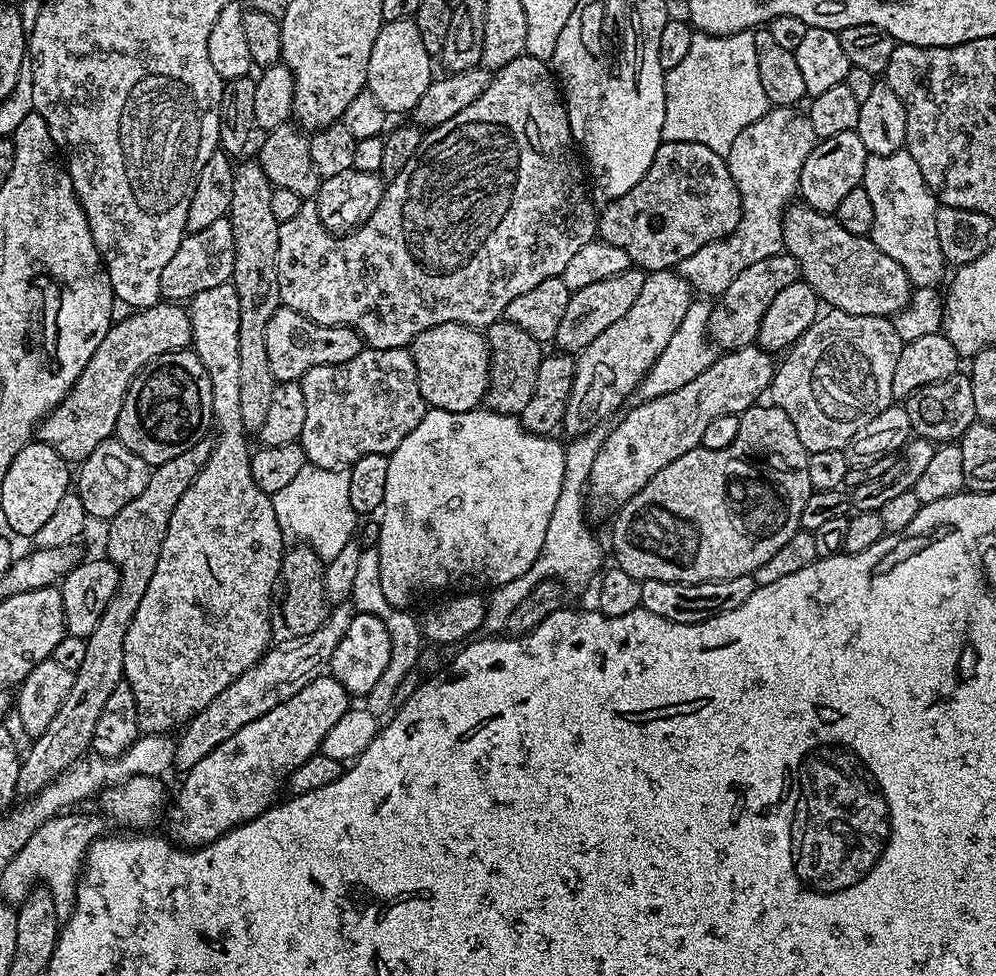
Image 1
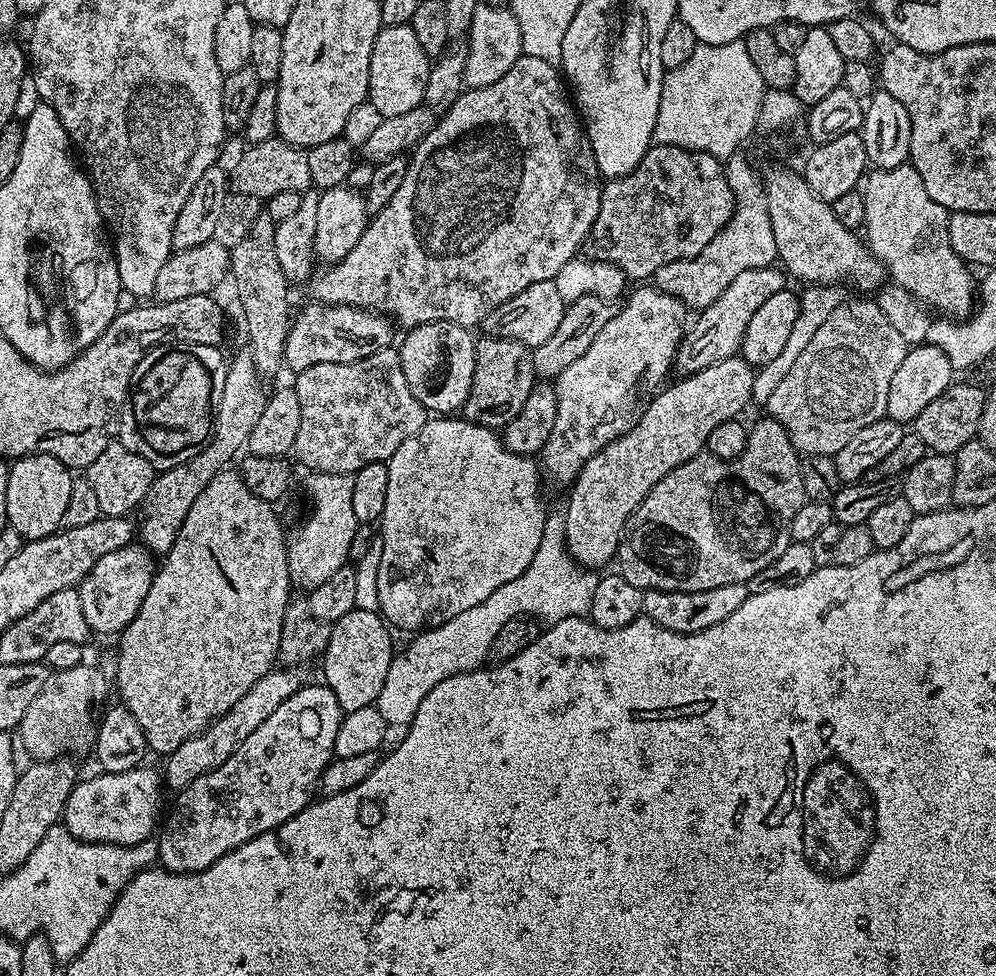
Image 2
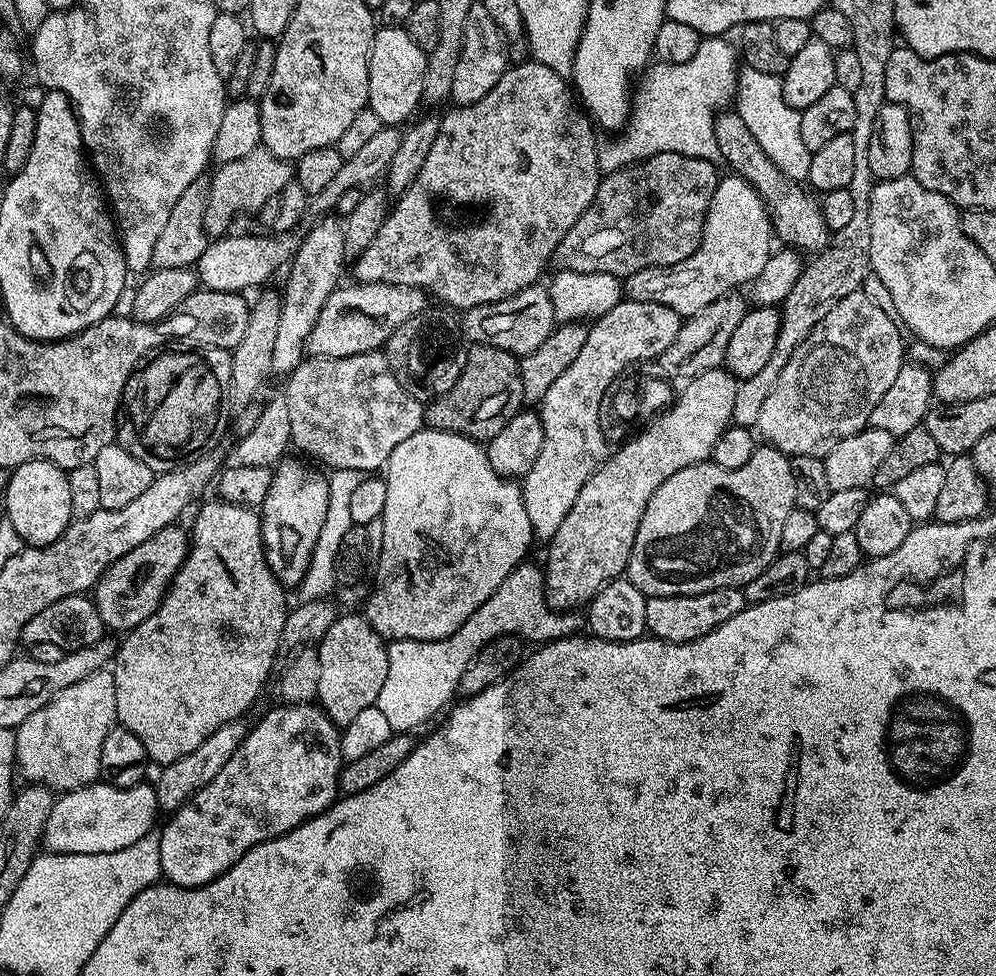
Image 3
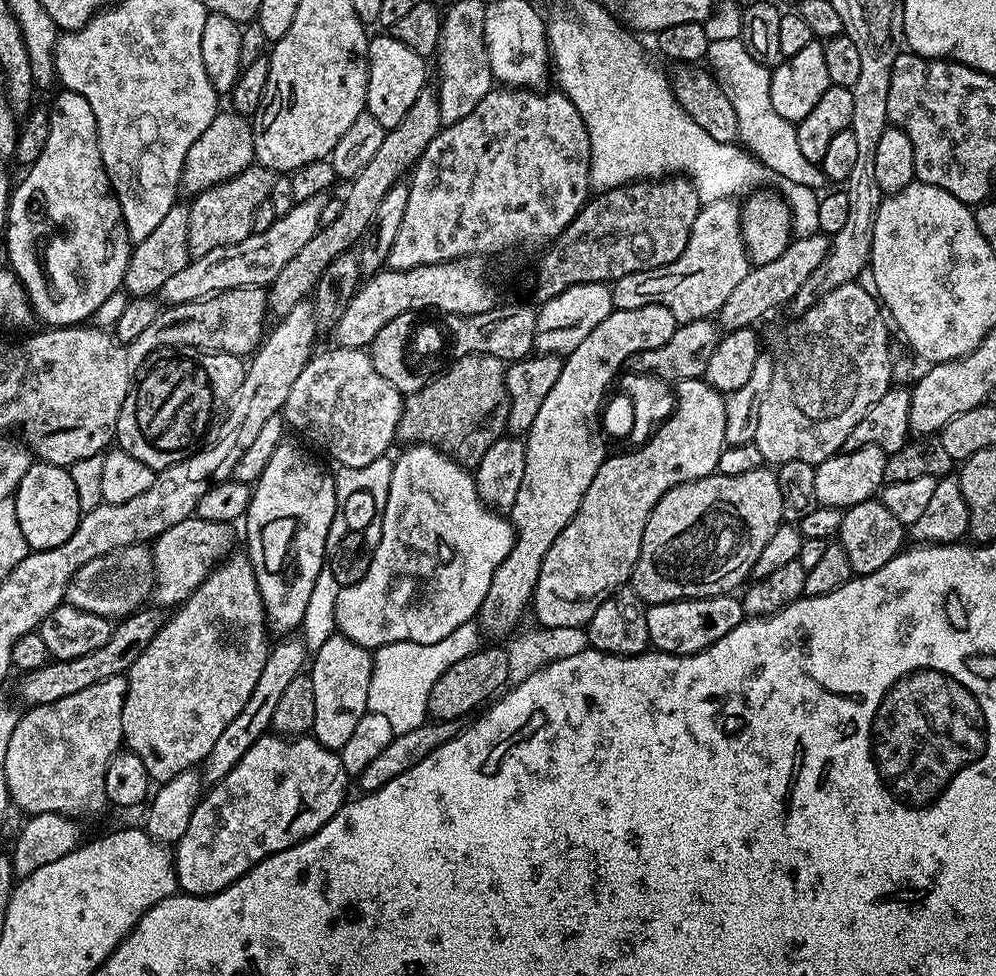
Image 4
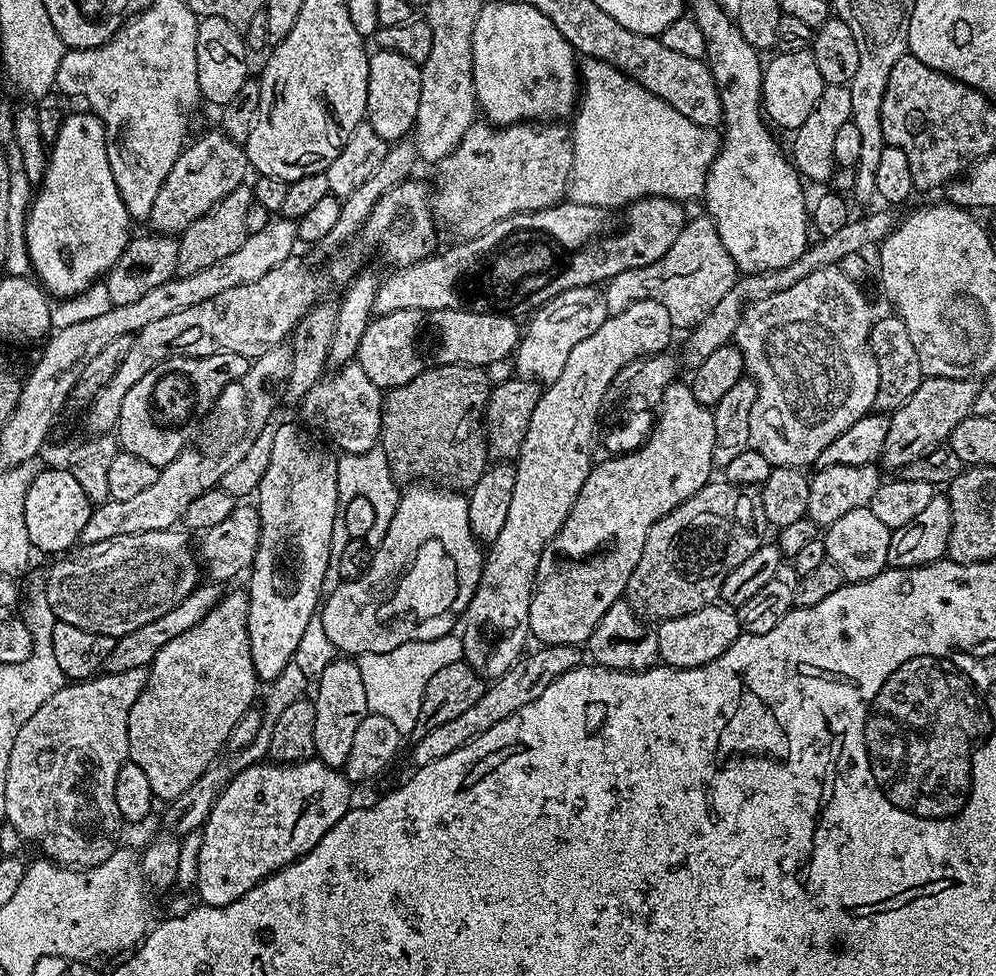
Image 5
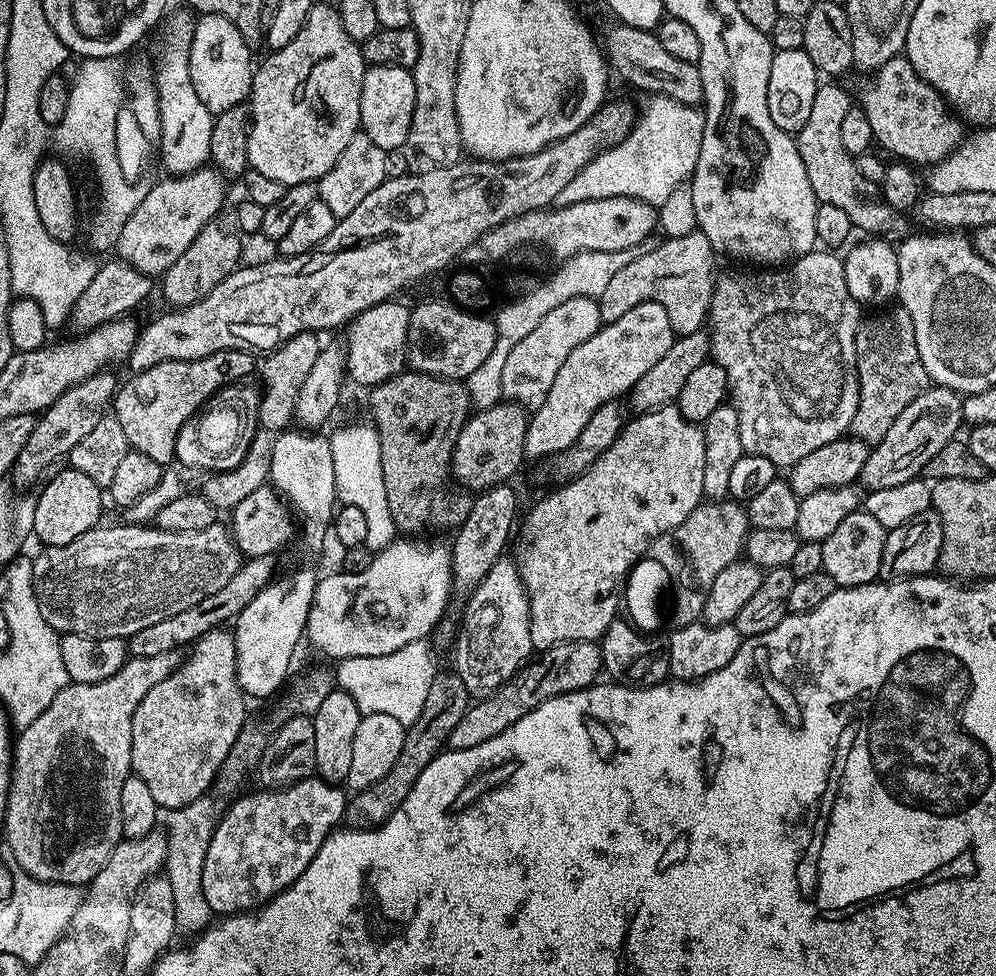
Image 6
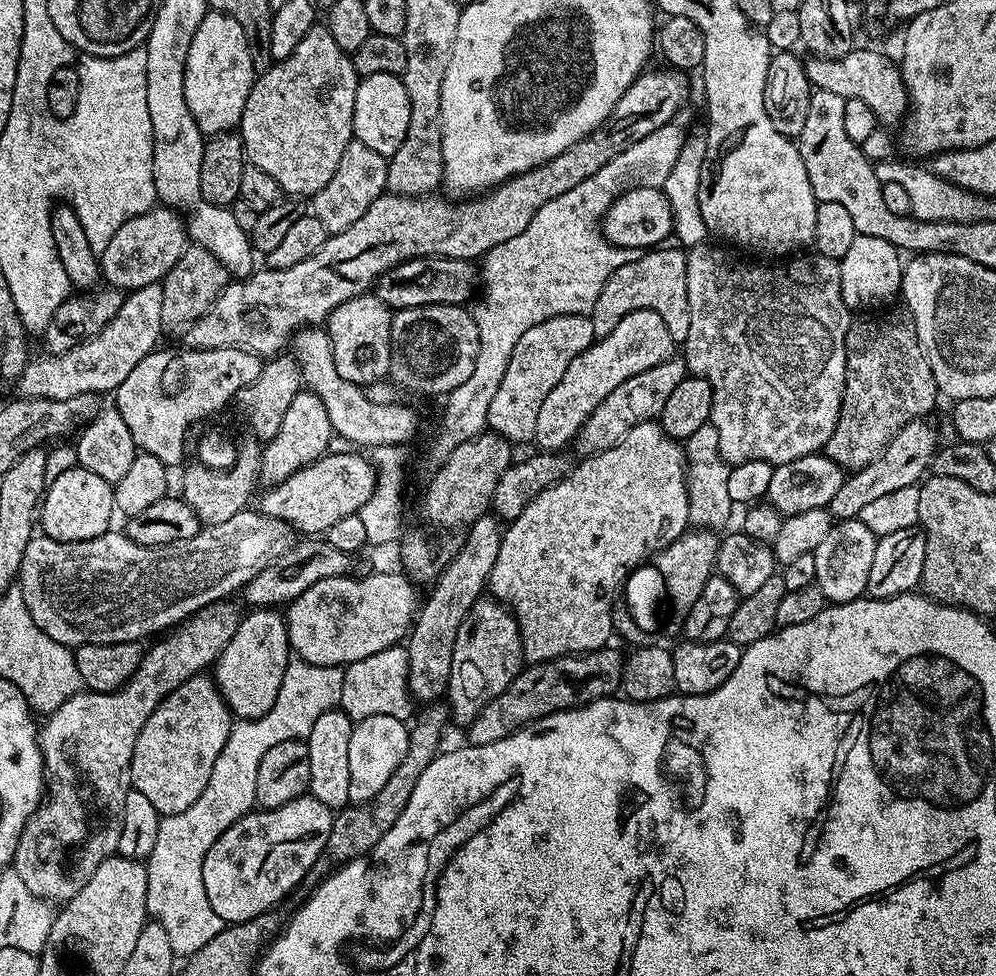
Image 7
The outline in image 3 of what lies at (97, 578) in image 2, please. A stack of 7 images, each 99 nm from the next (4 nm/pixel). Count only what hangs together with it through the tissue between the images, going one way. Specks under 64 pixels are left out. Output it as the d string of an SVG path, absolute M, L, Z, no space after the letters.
M174 523L158 530L154 538L146 538L146 542L142 542L142 546L134 546L130 554L122 554L122 558L111 564L96 581L96 609L109 633L127 634L146 622L146 618L150 618L154 610L158 610L182 562L188 557L190 536L180 527L179 523Z

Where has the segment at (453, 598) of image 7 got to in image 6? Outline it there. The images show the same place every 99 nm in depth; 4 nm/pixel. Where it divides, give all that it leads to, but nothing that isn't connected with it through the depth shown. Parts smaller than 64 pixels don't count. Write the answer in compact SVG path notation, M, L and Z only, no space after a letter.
M505 482L502 484L495 484L492 488L487 488L485 492L479 493L473 499L472 505L470 506L470 514L466 514L466 522L462 522L462 526L458 529L455 529L454 536L456 536L456 541L451 541L450 547L452 550L452 578L457 589L465 588L465 590L471 590L478 586L478 582L482 582L482 578L486 578L486 574L490 574L490 566L494 566L494 562L498 562L501 556L505 555L506 549L504 548L508 544L508 535L512 532L512 527L517 527L518 518L516 522L516 492L512 489L513 485L511 483Z

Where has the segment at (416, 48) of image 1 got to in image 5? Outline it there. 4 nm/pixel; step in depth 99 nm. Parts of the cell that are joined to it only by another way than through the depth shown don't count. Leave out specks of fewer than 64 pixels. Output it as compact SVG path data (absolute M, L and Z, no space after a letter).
M373 51L368 58L368 111L366 122L389 142L405 139L415 129L418 98L422 90L420 65L402 54Z

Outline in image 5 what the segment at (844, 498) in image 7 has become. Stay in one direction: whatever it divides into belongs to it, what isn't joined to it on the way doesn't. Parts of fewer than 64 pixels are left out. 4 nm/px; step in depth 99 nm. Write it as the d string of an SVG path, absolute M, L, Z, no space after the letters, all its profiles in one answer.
M929 376L910 394L901 408L890 416L890 434L886 434L886 446L882 464L885 469L905 468L914 458L924 456L930 449L943 445L949 434L962 422L962 418L973 415L974 398L978 398L980 384L976 380Z

